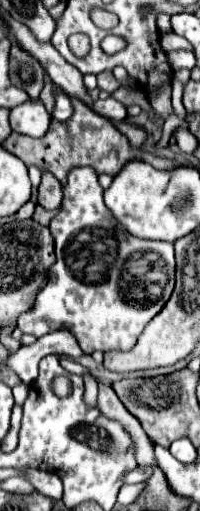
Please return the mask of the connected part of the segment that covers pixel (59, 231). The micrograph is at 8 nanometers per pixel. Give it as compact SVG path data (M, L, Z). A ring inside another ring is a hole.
M89 166L69 172L63 184L59 214L51 220L49 230L55 238L57 262L51 266L47 286L39 292L33 308L19 316L17 328L35 338L51 330L71 330L85 354L93 354L95 350L131 350L145 324L163 308L174 290L173 244L141 240L117 226L103 202L99 174ZM137 270L141 274L135 274ZM127 272L131 272L129 280L133 274L141 276L145 294L139 296L135 288L129 288L129 282L125 282Z

